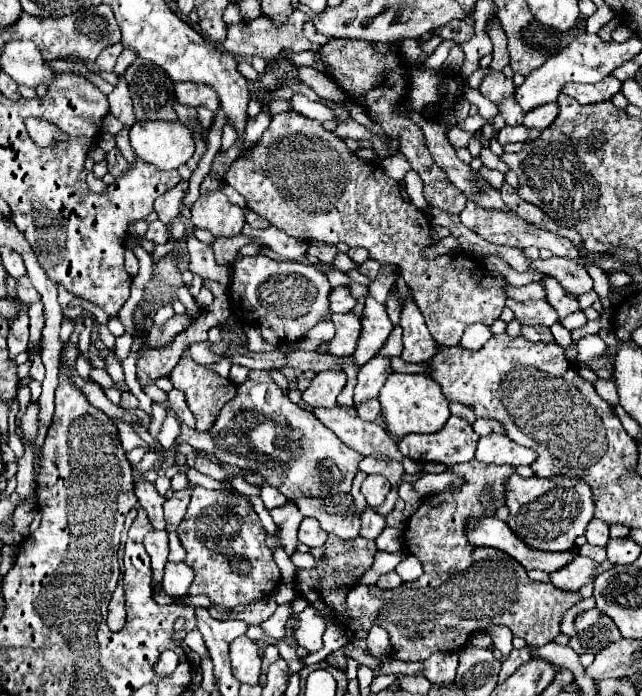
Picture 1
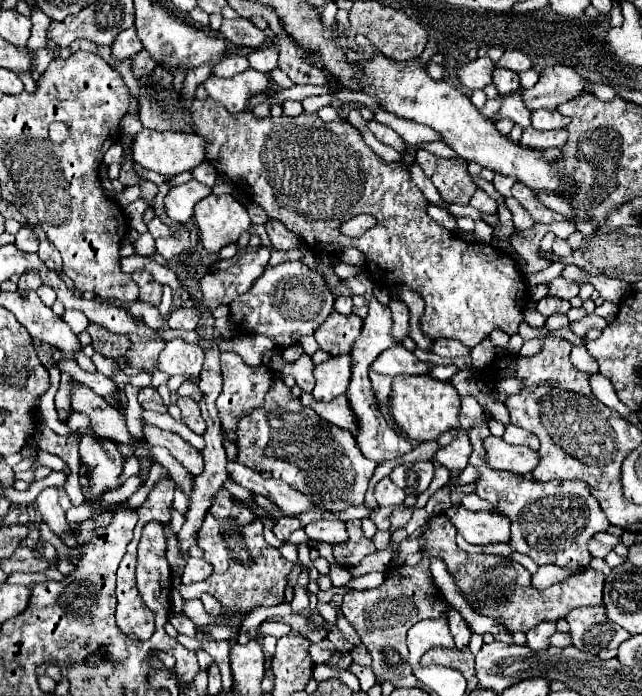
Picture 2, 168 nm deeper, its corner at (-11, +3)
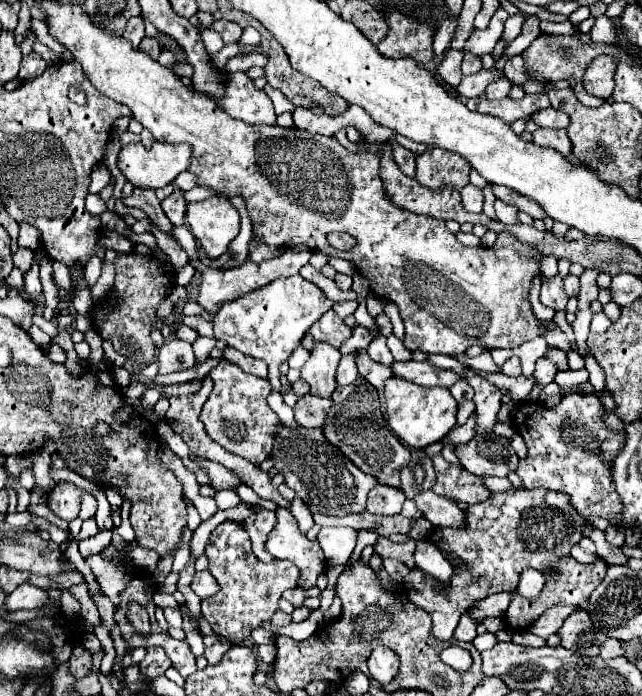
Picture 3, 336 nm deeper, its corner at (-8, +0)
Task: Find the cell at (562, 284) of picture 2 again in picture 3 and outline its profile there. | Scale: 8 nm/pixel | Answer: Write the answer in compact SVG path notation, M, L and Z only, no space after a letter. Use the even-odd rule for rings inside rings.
M566 275L566 277L564 277L564 291L566 291L568 297L578 297L578 293L580 293L578 277L574 277L574 275Z

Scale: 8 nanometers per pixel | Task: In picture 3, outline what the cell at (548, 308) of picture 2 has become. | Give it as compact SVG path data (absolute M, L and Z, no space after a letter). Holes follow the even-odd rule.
M556 275L550 281L542 281L542 291L540 291L540 301L542 305L554 309L554 311L562 311L566 313L566 301L568 295L562 289L562 277Z

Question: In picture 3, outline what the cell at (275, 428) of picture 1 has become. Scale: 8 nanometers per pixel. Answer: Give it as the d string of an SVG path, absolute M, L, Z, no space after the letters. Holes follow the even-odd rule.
M276 427L278 435L274 437L272 461L274 469L284 475L284 483L296 491L296 495L308 505L312 513L326 515L350 515L366 509L368 491L378 483L372 475L362 473L338 447L328 443L322 429L308 427Z

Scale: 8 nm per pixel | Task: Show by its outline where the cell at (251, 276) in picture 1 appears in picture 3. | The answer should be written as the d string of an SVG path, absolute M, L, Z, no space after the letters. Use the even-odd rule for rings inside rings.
M302 275L274 279L272 283L226 303L214 317L214 337L246 355L264 359L268 363L272 391L280 391L280 365L290 359L306 331L320 319L320 315L324 315L324 311L332 309L332 305L334 303Z

